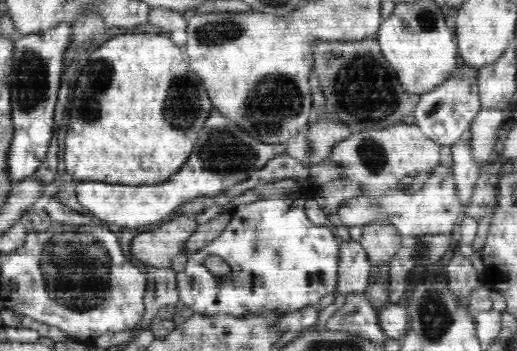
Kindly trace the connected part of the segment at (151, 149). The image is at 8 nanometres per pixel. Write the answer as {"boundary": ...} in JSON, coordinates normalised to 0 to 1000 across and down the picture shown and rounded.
{"boundary":[[[302,88],[226,97],[180,145],[153,219],[135,305],[137,350],[128,373],[126,467],[147,521],[222,516],[242,527],[300,527],[323,516],[362,464],[385,373],[408,322],[410,293],[387,219],[364,182],[356,137],[338,128],[327,105],[329,97]]]}

